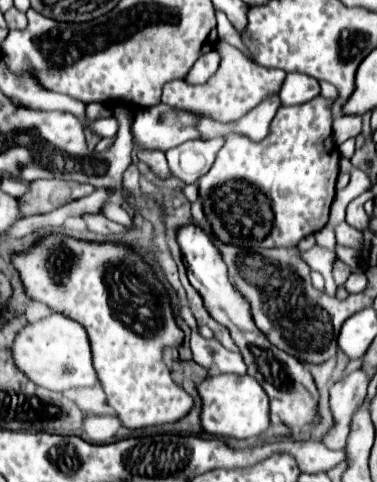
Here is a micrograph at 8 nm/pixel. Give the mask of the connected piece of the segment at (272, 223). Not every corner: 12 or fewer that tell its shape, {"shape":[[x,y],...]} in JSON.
{"shape":[[330,100],[226,134],[198,192],[214,244],[290,248],[326,226]]}

